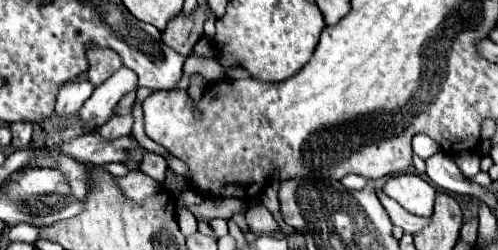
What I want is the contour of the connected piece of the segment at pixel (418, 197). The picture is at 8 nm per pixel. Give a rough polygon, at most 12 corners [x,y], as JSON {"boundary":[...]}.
{"boundary":[[418,174],[388,178],[384,192],[416,216],[432,216],[436,190]]}

